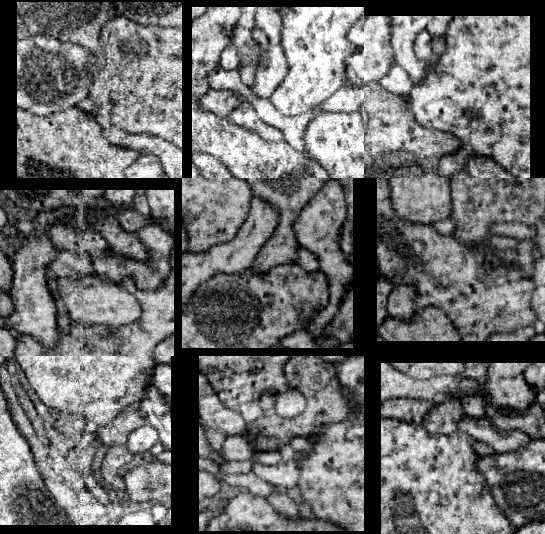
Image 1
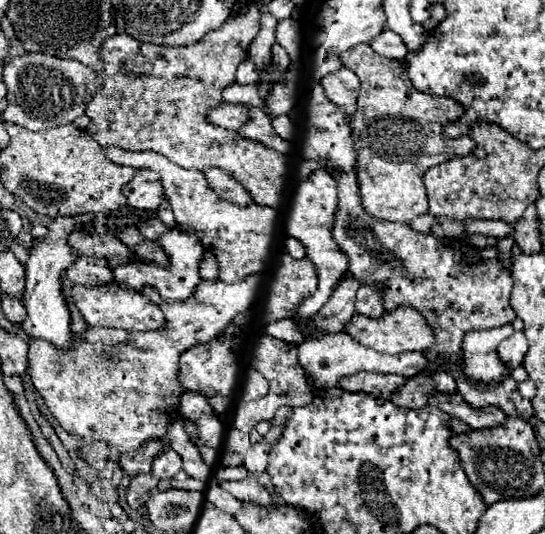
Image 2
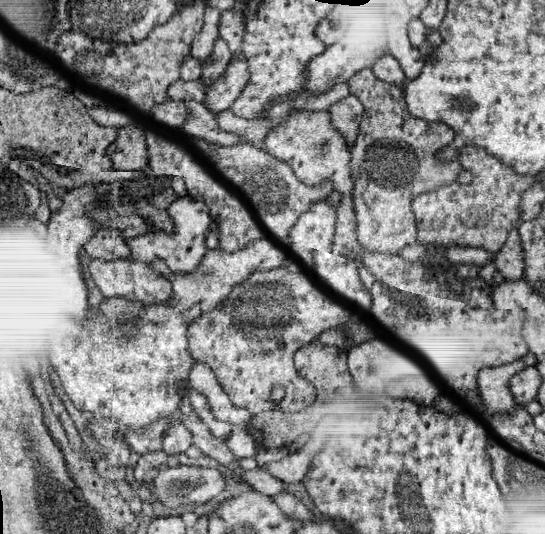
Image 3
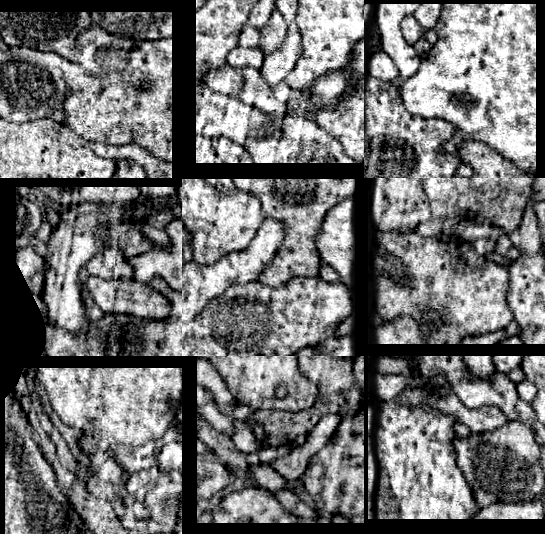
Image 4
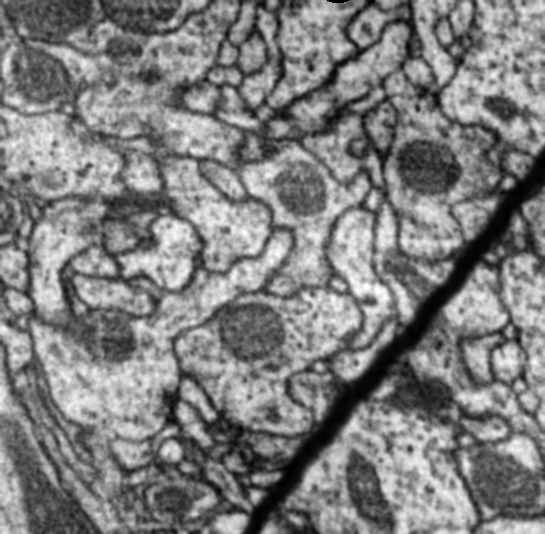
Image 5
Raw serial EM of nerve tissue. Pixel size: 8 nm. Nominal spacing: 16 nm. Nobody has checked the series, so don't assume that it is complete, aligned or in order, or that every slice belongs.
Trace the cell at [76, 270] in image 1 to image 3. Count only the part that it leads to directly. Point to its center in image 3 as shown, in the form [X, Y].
[108, 245]

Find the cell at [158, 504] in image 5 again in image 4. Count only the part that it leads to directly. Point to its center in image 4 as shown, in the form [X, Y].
[175, 505]

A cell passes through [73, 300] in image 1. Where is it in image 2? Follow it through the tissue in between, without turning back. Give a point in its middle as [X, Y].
[104, 307]

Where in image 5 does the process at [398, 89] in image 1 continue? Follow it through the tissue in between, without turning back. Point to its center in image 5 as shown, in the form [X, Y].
[415, 70]

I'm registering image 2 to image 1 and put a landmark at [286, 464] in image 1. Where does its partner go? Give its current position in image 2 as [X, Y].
[254, 448]

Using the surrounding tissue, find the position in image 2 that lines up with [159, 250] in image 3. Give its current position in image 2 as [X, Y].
[149, 279]

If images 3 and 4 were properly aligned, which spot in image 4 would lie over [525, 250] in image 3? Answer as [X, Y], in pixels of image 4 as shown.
[541, 228]

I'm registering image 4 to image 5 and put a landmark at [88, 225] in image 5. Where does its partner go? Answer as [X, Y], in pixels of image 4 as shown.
[105, 229]

